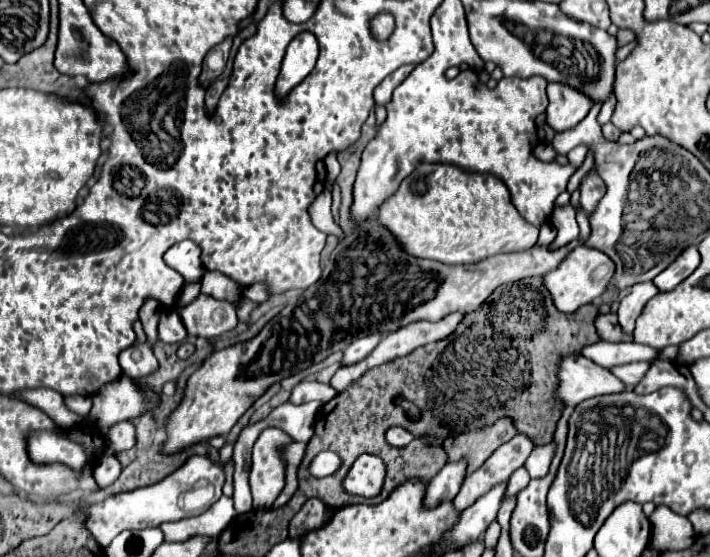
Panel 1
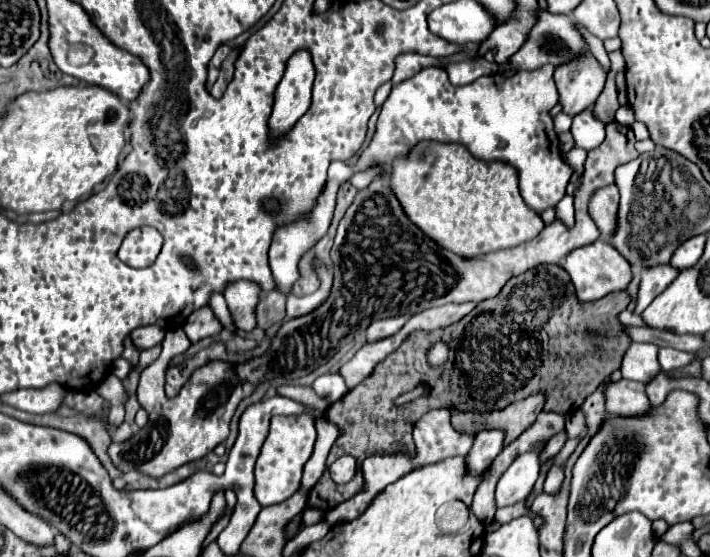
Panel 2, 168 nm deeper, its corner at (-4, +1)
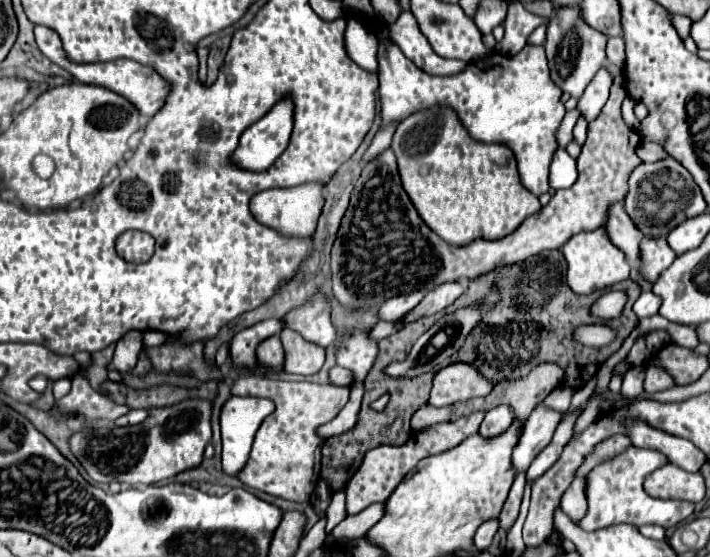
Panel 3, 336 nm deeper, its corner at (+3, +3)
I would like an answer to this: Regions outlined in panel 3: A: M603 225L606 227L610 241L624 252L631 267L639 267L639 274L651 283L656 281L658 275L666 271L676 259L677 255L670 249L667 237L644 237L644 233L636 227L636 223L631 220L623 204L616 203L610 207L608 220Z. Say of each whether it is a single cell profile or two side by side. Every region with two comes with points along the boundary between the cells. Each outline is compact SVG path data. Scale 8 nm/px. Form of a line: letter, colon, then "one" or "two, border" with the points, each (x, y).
A: two, border (643, 236), (639, 242), (639, 266)

